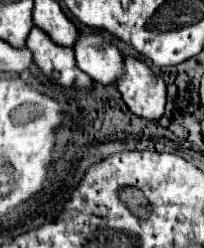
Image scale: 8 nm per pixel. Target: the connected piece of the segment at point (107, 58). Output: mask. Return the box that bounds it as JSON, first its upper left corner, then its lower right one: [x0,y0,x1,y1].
[74,33,124,85]

